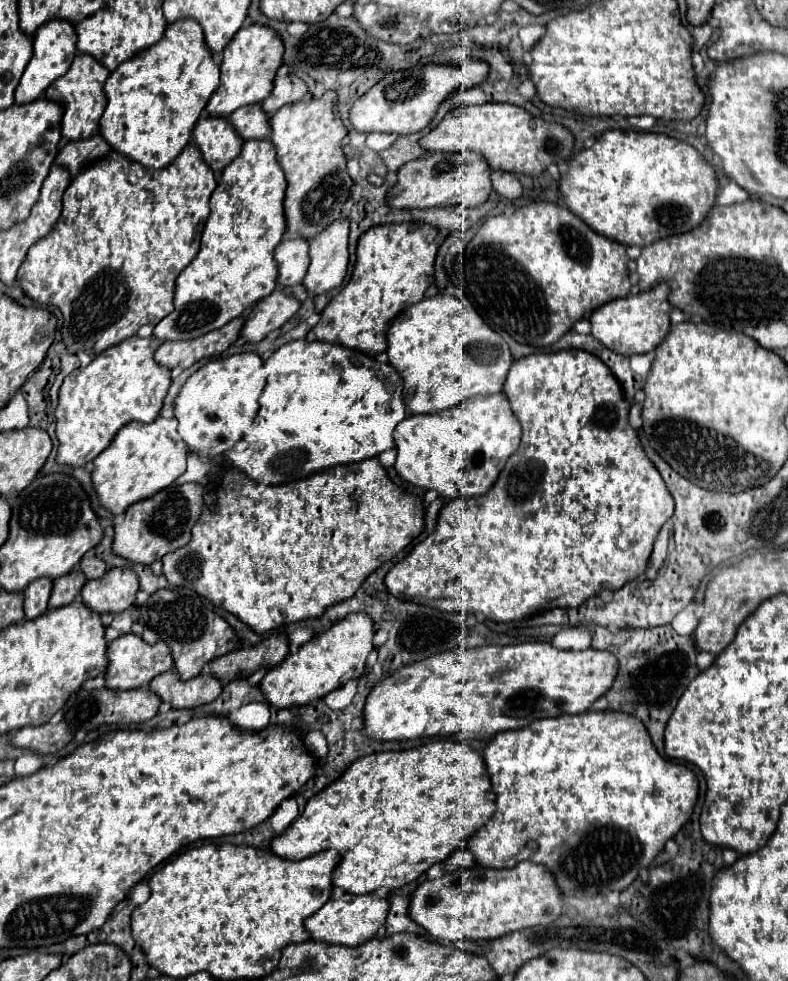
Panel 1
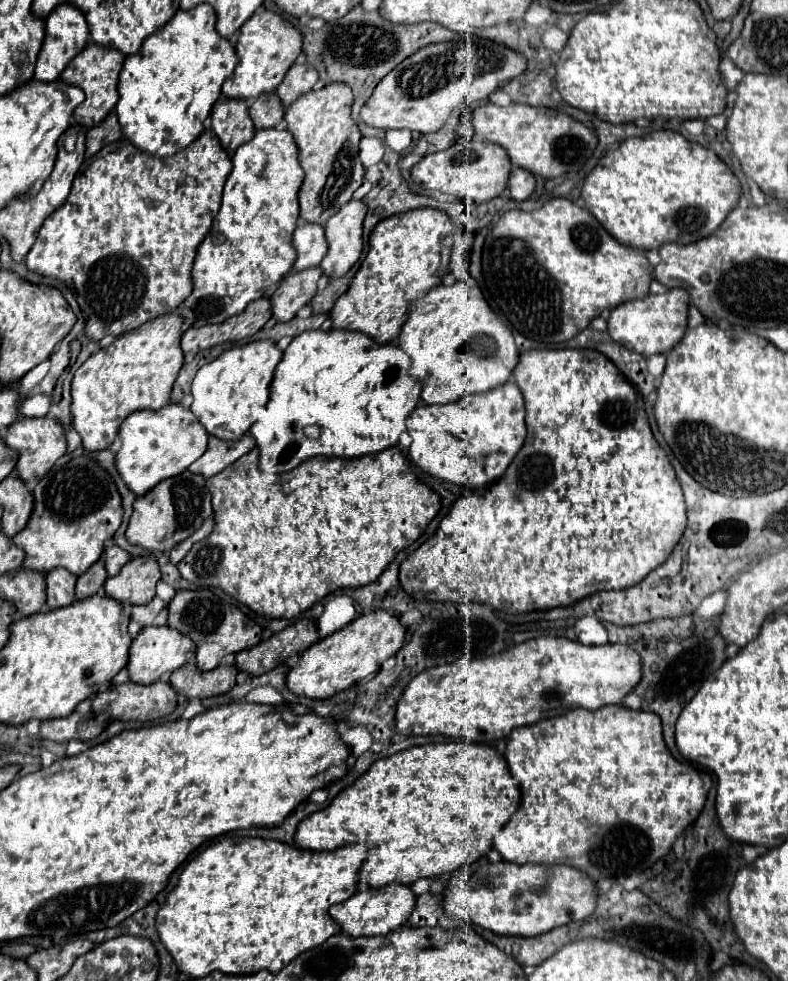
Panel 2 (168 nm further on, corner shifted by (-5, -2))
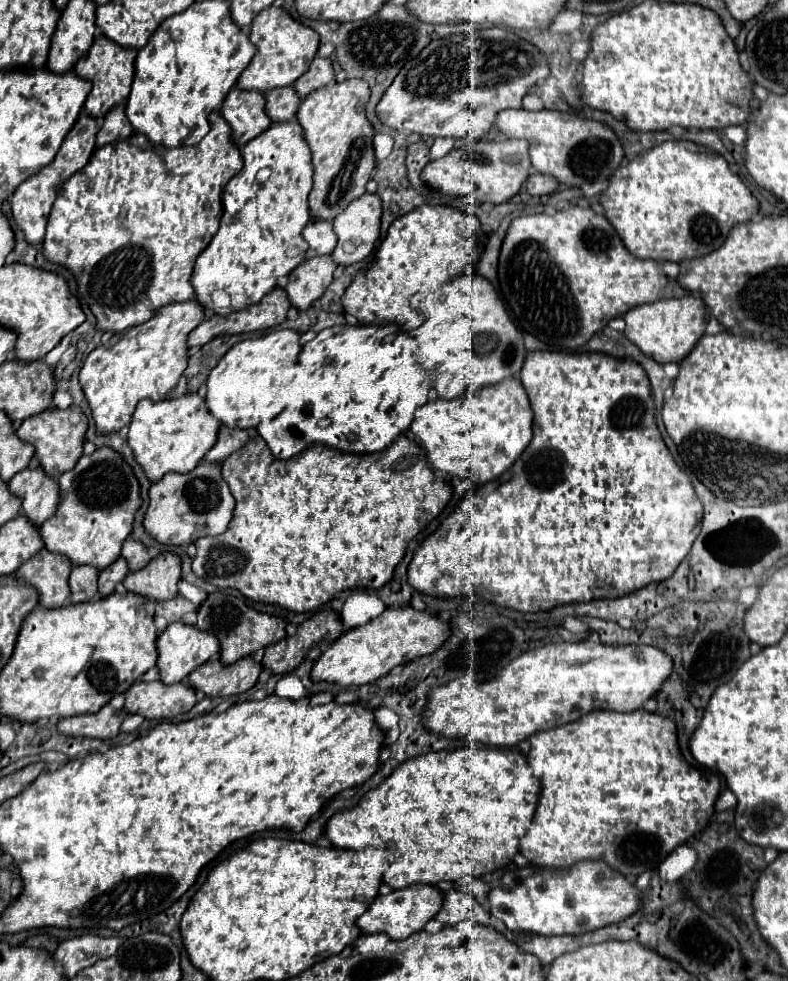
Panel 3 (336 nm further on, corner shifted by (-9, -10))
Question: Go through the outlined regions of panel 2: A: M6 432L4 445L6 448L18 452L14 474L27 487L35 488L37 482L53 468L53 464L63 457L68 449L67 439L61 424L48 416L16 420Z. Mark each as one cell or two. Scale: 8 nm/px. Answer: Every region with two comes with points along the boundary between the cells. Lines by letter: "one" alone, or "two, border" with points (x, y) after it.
A: one

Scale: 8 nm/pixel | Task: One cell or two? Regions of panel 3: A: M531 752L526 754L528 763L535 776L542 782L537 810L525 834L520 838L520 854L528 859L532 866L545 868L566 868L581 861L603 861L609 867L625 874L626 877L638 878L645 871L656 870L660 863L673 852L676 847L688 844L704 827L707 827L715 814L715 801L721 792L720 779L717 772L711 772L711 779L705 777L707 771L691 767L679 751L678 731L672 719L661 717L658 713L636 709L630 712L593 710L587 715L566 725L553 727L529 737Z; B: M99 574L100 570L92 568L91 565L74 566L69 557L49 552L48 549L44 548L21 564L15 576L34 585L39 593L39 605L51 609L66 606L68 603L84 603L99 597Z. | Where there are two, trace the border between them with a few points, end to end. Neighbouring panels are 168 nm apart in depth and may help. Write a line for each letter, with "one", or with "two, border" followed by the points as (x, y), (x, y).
A: one
B: two, border (74, 566), (68, 577), (69, 602)

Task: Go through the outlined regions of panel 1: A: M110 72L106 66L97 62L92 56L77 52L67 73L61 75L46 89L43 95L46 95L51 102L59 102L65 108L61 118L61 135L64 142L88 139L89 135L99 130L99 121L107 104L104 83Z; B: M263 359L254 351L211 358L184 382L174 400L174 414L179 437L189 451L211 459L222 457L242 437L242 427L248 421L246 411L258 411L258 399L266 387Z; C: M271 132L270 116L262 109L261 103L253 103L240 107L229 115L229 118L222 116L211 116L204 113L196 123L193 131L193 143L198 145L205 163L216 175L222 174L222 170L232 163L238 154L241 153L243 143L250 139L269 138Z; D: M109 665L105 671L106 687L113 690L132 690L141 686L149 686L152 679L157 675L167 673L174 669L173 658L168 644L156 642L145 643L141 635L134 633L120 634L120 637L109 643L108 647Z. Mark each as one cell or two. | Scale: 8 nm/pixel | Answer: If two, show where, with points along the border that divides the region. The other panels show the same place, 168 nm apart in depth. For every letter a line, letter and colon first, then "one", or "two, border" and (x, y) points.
A: one
B: one
C: two, border (229, 118), (228, 120), (244, 142)
D: one

